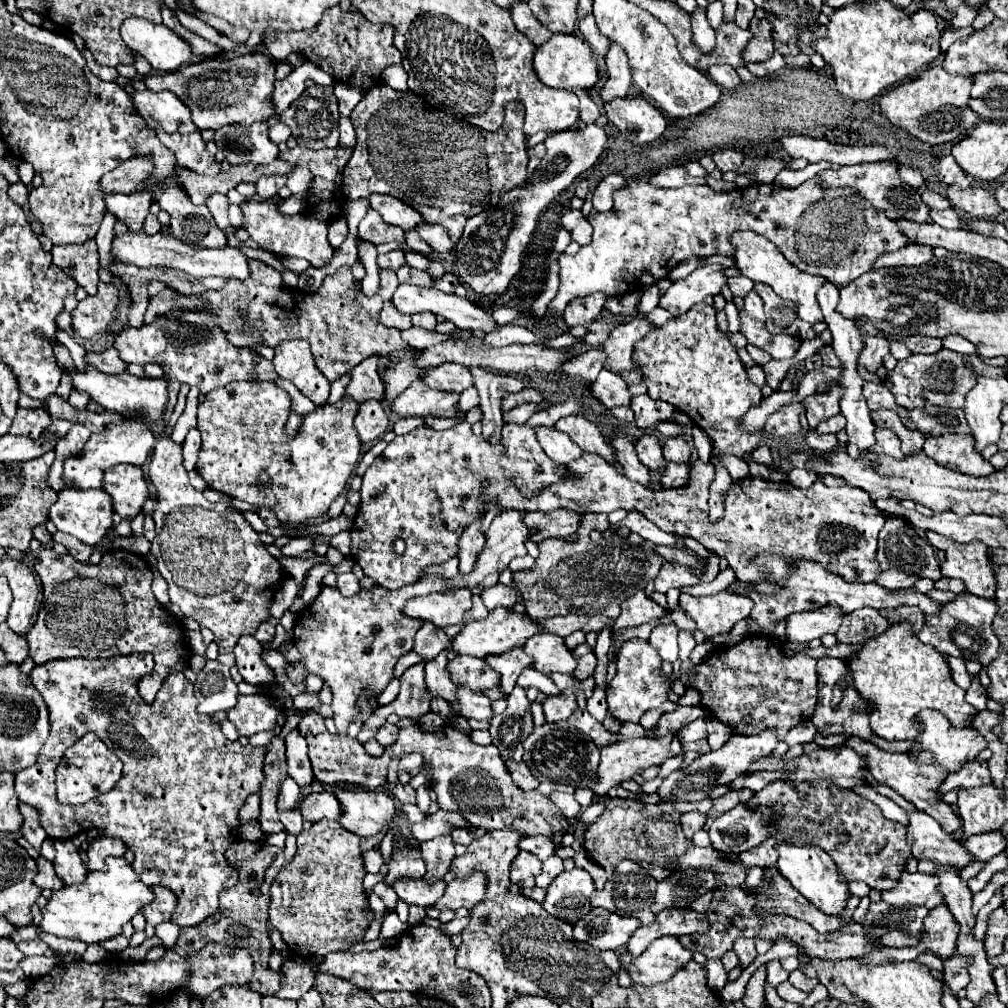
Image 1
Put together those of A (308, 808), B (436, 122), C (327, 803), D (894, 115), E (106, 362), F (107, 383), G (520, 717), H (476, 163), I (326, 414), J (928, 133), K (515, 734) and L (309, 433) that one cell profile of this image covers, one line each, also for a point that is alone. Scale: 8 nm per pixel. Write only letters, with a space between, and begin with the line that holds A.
A C
B H
D J
E
F
G K
I L

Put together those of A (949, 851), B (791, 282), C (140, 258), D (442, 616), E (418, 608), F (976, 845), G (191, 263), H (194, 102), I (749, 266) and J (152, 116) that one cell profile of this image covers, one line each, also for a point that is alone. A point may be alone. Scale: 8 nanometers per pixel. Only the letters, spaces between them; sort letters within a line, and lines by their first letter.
A
B I
C G
D E
F
H
J

